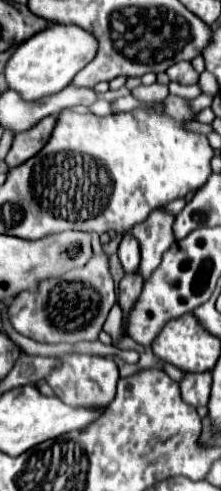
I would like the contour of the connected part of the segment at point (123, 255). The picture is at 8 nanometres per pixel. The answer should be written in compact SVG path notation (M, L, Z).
M124 236L120 248L118 248L118 258L122 262L122 268L126 274L134 274L138 270L140 264L140 256L138 256L138 242L132 236Z

